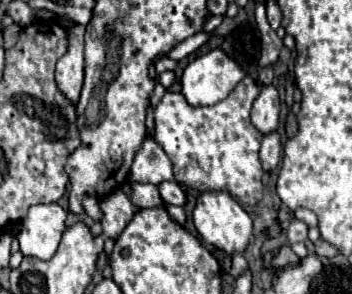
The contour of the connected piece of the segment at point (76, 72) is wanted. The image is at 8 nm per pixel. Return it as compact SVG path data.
M75 26L69 30L69 50L59 58L55 80L59 90L73 104L79 100L79 92L83 86L83 34L85 26Z

